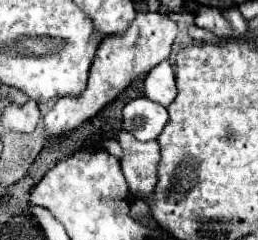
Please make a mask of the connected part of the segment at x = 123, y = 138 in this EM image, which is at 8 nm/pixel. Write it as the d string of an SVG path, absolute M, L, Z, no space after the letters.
M122 130L118 142L124 150L120 160L126 182L136 198L144 198L156 186L156 166L160 160L160 148L156 140L138 142L130 132Z

